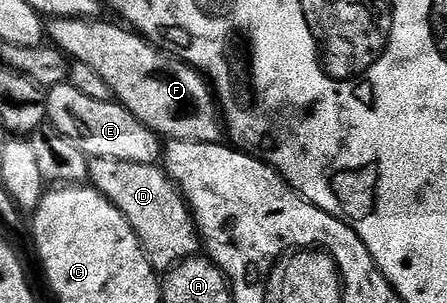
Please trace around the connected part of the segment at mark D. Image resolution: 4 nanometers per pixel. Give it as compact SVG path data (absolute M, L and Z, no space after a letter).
M93 157L89 161L90 184L121 211L133 227L149 263L156 271L174 269L181 261L196 256L201 249L199 228L183 192L159 165L146 165L125 159Z

